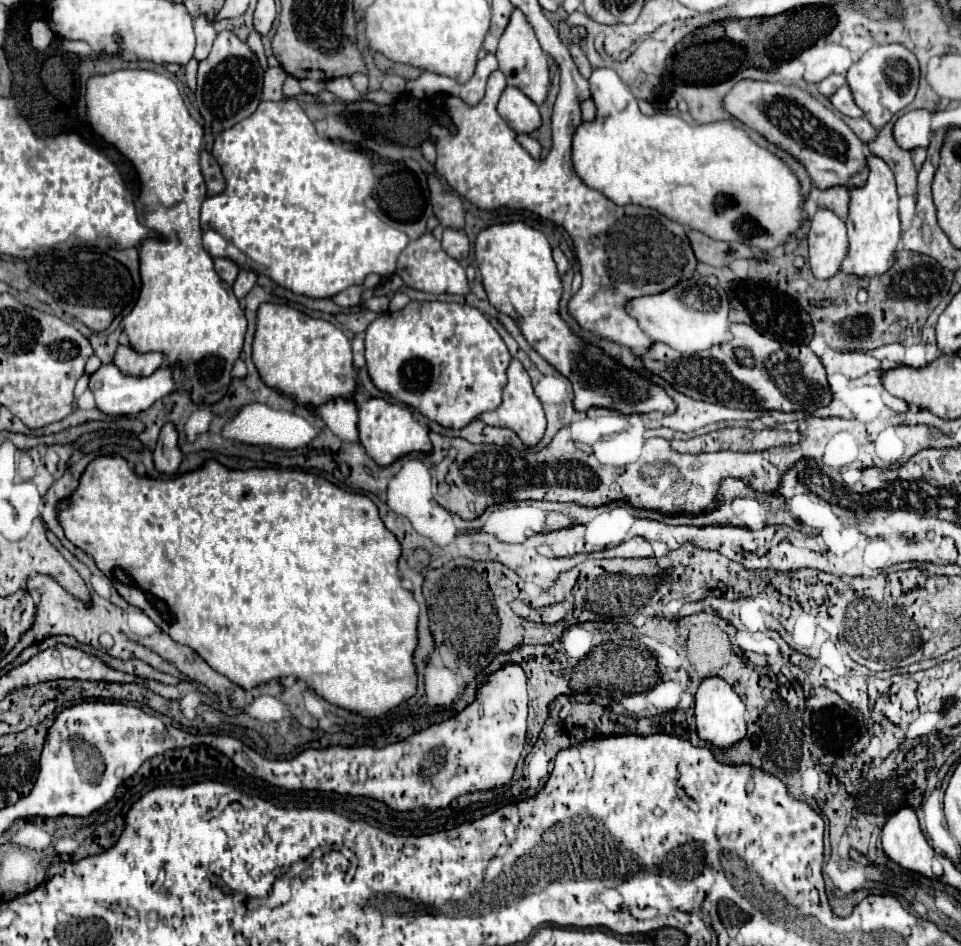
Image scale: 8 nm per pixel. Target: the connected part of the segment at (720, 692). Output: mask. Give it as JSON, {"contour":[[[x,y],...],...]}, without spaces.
{"contour":[[[707,678],[701,682],[695,696],[695,722],[699,738],[717,748],[731,748],[739,744],[739,740],[743,740],[743,736],[747,734],[745,706],[737,692],[721,678]]]}

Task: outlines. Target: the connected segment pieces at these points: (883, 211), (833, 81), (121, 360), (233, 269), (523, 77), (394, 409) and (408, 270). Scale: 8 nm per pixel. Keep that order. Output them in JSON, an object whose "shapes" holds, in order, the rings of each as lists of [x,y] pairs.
{"shapes":[[[[869,156],[869,180],[861,188],[851,188],[851,204],[849,204],[849,254],[843,262],[843,272],[859,278],[875,278],[883,276],[895,264],[895,250],[901,240],[901,224],[897,210],[897,190],[895,176],[891,168],[877,156]]],[[[833,74],[833,76],[829,76],[829,78],[825,78],[823,82],[819,82],[819,92],[823,94],[823,96],[833,96],[835,94],[835,90],[839,88],[839,86],[843,86],[847,80],[845,80],[845,74]]],[[[119,346],[113,364],[121,372],[131,372],[131,376],[151,376],[151,372],[155,372],[155,368],[163,364],[163,354],[159,352],[139,354],[129,346]]],[[[215,258],[213,264],[215,264],[215,272],[219,274],[219,278],[221,278],[223,282],[227,282],[227,284],[233,284],[233,282],[235,282],[235,278],[237,278],[237,274],[239,274],[239,268],[237,268],[231,260]]],[[[513,10],[511,22],[507,30],[503,32],[497,48],[497,58],[499,58],[499,70],[507,78],[507,86],[519,88],[529,100],[533,100],[537,106],[541,106],[547,98],[549,92],[549,64],[547,64],[547,54],[541,50],[533,28],[525,20],[521,10]]],[[[371,398],[359,406],[359,440],[365,446],[367,454],[379,466],[389,466],[397,458],[411,452],[423,452],[423,454],[433,452],[429,430],[413,418],[409,408],[401,404],[389,404],[383,398]]],[[[423,234],[401,252],[397,262],[397,274],[403,278],[407,286],[421,292],[429,292],[429,294],[467,294],[469,292],[469,280],[467,280],[465,268],[457,260],[449,258],[443,252],[441,242],[435,240],[431,234]]]]}

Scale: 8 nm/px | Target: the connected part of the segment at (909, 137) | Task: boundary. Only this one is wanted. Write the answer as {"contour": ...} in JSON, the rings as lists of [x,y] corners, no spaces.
{"contour":[[[913,110],[903,114],[893,128],[893,136],[897,144],[905,150],[913,148],[927,148],[931,138],[931,116],[929,110]]]}

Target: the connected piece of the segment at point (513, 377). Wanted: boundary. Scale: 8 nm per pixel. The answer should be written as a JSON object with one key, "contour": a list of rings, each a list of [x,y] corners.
{"contour":[[[513,360],[511,362],[511,366],[507,370],[507,376],[509,376],[509,382],[507,382],[507,386],[503,390],[503,404],[497,410],[493,410],[493,412],[485,412],[481,416],[481,420],[485,424],[489,424],[489,426],[513,430],[523,440],[523,444],[529,446],[529,448],[531,446],[537,446],[539,440],[545,434],[545,428],[547,428],[543,406],[539,402],[539,398],[535,396],[533,386],[531,386],[531,378],[529,378],[529,374],[525,372],[525,368],[523,368],[523,364],[519,360]]]}

